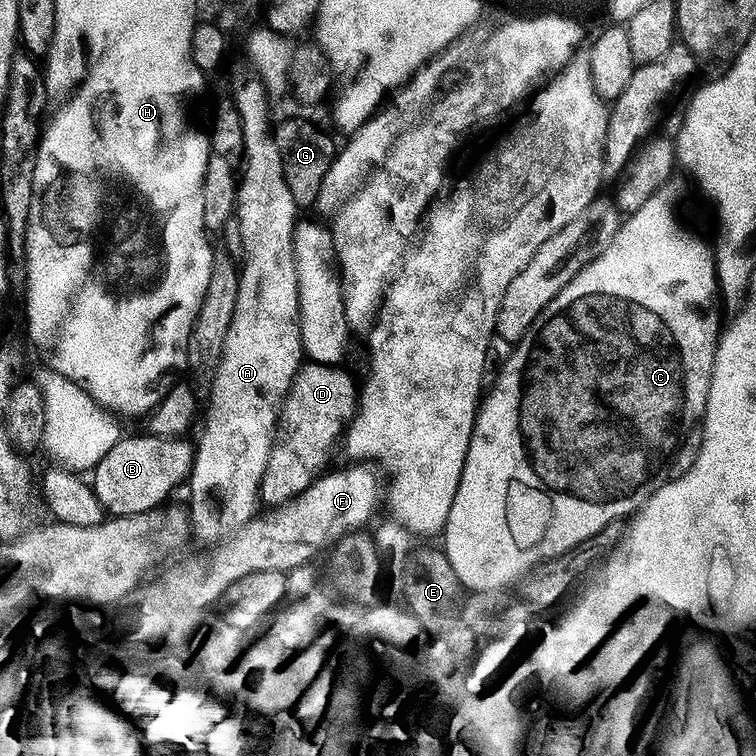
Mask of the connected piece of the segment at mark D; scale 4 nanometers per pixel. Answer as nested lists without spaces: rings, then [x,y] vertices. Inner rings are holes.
[[[308,362],[294,378],[292,389],[280,407],[270,458],[266,458],[266,470],[260,483],[261,505],[268,504],[269,509],[279,508],[301,496],[329,467],[331,448],[335,444],[337,447],[358,407],[358,384],[342,369],[334,364]]]

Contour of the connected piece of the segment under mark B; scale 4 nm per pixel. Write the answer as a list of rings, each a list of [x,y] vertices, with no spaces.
[[[125,435],[91,469],[90,485],[92,492],[109,517],[143,516],[151,513],[180,483],[187,481],[192,474],[194,444],[188,438],[174,436]]]

